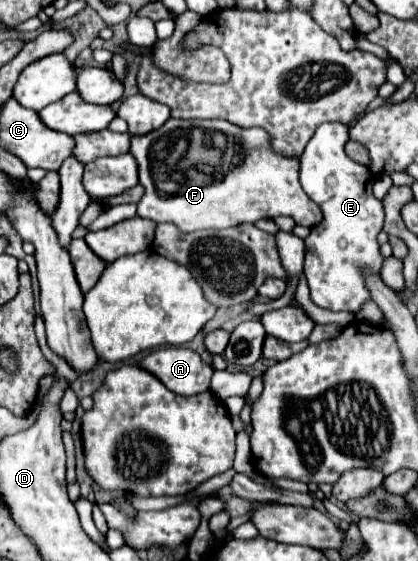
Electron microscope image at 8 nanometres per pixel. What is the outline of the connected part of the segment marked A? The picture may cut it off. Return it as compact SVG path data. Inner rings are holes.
M186 347L156 349L138 365L158 377L176 395L198 395L208 391L214 373L212 365L204 363L198 353Z

